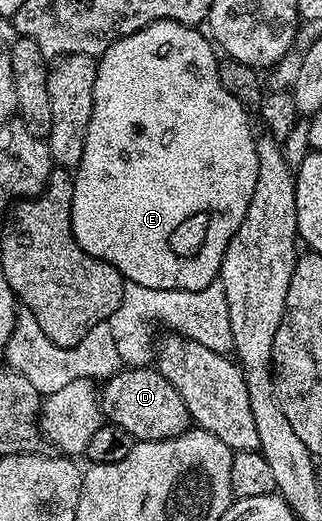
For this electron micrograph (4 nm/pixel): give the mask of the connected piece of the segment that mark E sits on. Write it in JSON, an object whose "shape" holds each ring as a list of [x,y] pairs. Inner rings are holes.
{"shape":[[[160,20],[132,32],[132,36],[116,40],[116,44],[112,44],[102,53],[97,59],[96,88],[92,92],[92,120],[88,120],[84,152],[72,174],[74,195],[70,215],[76,244],[80,244],[80,248],[84,248],[88,256],[96,256],[112,264],[112,268],[119,270],[127,282],[135,282],[144,288],[154,290],[208,288],[219,277],[224,252],[236,228],[240,228],[244,212],[248,212],[248,204],[252,200],[252,188],[256,188],[258,144],[256,133],[254,134],[253,128],[250,127],[251,115],[246,107],[238,103],[236,96],[232,96],[223,88],[218,75],[219,55],[211,39],[205,33],[202,35],[200,31],[201,29],[172,20]]]}

